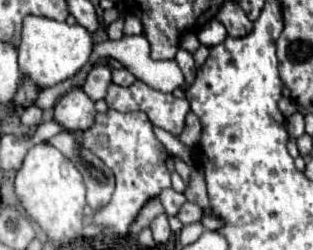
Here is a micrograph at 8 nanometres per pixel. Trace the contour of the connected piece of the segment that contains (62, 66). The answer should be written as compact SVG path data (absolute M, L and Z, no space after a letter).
M26 16L22 28L22 44L18 46L18 66L20 76L30 78L38 88L48 88L66 78L72 78L92 54L92 36L80 24L68 26L66 22L56 22L40 16Z

